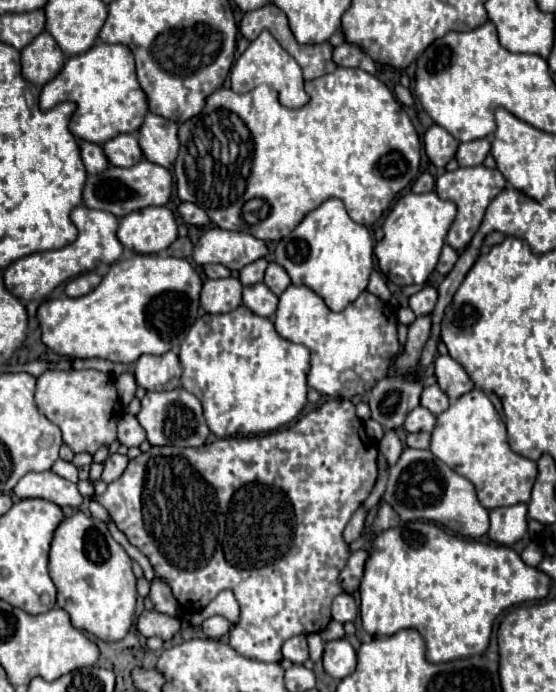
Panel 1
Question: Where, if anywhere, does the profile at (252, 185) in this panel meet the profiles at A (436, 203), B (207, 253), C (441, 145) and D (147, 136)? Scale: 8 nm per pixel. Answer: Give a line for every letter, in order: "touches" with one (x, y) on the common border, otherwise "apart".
A: touches (396, 198)
B: touches (241, 231)
C: touches (421, 147)
D: touches (179, 145)

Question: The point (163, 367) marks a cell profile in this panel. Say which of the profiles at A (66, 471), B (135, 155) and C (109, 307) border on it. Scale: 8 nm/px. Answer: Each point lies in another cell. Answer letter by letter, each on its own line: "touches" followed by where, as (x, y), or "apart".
A: apart
B: apart
C: touches (155, 354)

